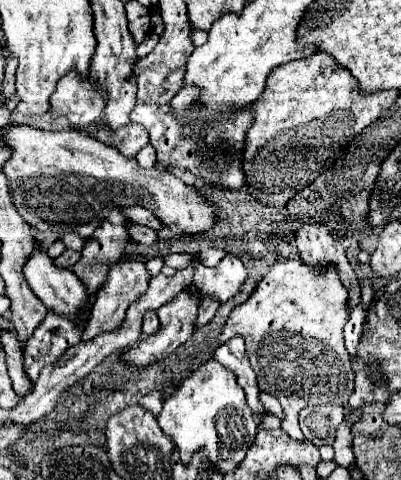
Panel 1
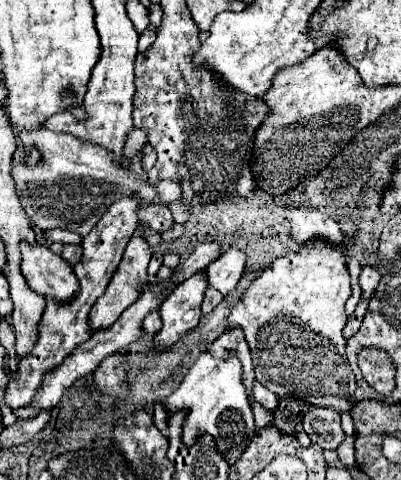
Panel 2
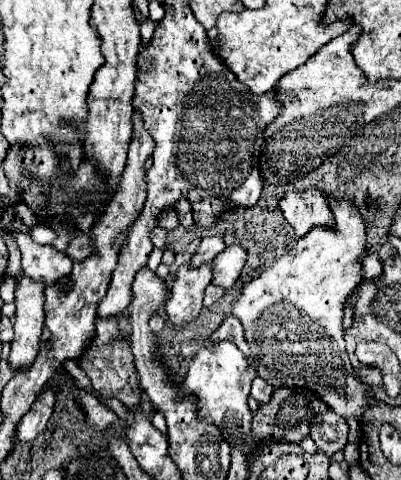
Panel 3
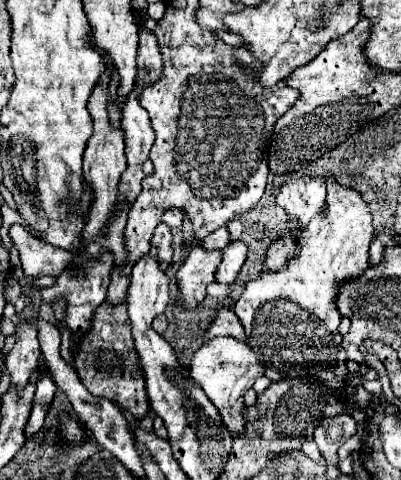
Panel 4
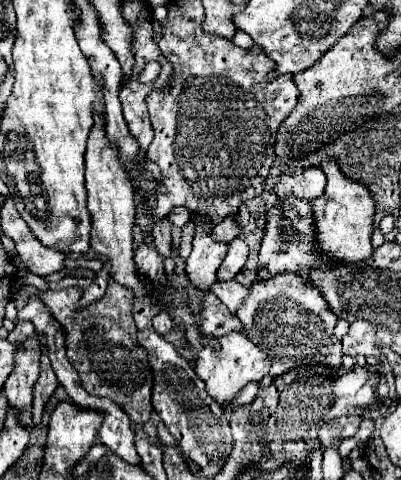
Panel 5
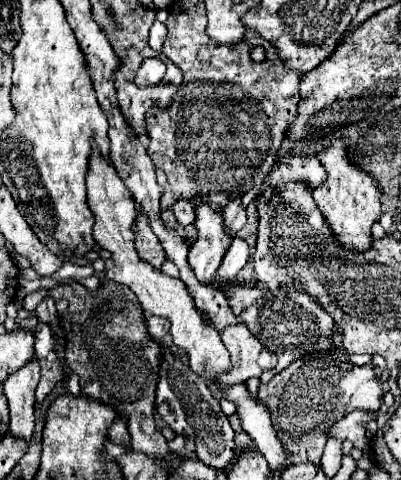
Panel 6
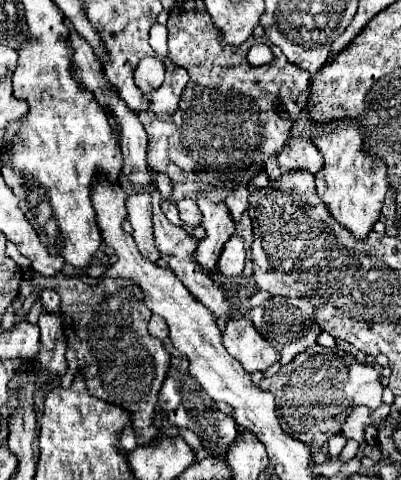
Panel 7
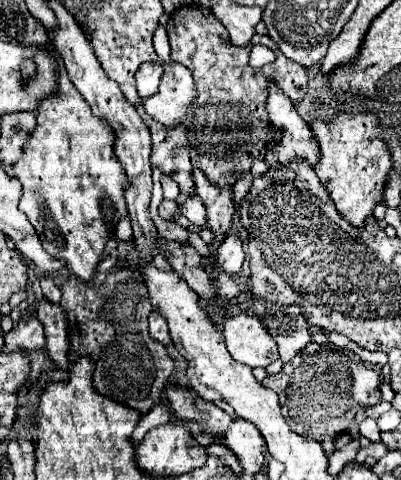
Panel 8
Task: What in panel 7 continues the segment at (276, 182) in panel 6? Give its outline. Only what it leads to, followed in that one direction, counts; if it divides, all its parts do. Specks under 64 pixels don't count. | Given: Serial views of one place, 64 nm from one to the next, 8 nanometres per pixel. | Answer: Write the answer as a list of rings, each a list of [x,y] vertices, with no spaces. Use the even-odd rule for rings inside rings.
[[[290,136],[284,144],[282,152],[278,152],[274,158],[266,162],[266,174],[268,178],[282,176],[284,172],[304,168],[312,174],[316,174],[322,168],[322,152],[318,146],[302,136]]]

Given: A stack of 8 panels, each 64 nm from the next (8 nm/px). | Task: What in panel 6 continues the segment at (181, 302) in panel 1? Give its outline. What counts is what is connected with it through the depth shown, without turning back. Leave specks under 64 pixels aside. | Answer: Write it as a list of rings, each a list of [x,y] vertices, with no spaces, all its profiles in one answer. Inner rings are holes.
[[[206,202],[196,208],[196,228],[198,240],[188,252],[188,264],[194,270],[196,278],[208,284],[214,282],[216,270],[224,252],[228,250],[228,244],[232,242],[232,236],[224,228],[222,212],[212,210]]]

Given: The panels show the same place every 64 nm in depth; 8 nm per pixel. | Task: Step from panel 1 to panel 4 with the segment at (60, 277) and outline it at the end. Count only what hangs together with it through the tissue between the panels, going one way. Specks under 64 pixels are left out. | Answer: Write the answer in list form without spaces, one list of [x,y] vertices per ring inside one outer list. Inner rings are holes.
[[[20,224],[10,226],[10,238],[14,240],[14,246],[20,252],[22,270],[28,276],[40,278],[40,276],[58,276],[64,272],[68,262],[72,262],[72,252],[64,252],[60,248],[52,248],[38,238],[30,236],[28,230]]]

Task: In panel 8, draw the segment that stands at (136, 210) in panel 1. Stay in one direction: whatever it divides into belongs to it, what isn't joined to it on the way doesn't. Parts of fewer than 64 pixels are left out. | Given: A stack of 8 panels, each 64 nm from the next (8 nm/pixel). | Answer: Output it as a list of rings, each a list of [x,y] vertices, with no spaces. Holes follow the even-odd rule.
[[[192,196],[190,200],[184,202],[182,206],[182,214],[196,226],[206,226],[206,208],[204,202],[200,200],[200,196]]]

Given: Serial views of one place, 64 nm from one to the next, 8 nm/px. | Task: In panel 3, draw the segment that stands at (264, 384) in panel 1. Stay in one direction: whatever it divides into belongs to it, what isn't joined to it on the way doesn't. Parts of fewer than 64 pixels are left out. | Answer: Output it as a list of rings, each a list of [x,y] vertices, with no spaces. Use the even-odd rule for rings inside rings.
[[[328,196],[332,204],[334,226],[312,226],[308,234],[298,238],[296,246],[290,248],[280,260],[276,260],[270,268],[266,268],[258,278],[250,280],[244,288],[236,304],[232,306],[232,314],[240,318],[246,340],[250,344],[252,356],[262,358],[256,360],[258,374],[270,386],[304,386],[318,394],[332,410],[340,416],[362,418],[364,412],[370,408],[374,396],[368,392],[368,386],[358,382],[352,374],[352,364],[348,360],[344,348],[344,300],[346,296],[360,284],[362,280],[362,256],[366,254],[366,222],[360,214],[360,208],[348,198],[334,198]]]

